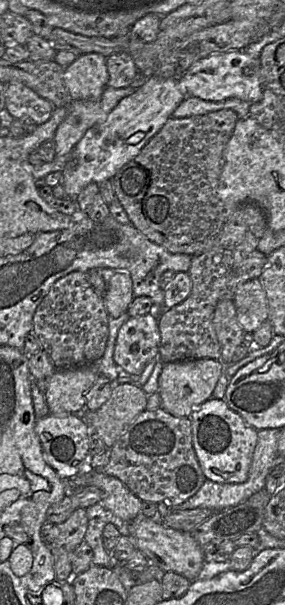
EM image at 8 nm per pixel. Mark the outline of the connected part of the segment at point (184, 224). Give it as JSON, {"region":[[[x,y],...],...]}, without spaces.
{"region":[[[230,109],[205,115],[170,117],[141,151],[111,178],[116,199],[129,221],[150,241],[171,253],[199,255],[212,249],[250,252],[257,249],[267,221],[262,209],[252,202],[224,202],[218,195],[224,151],[239,117]]]}

